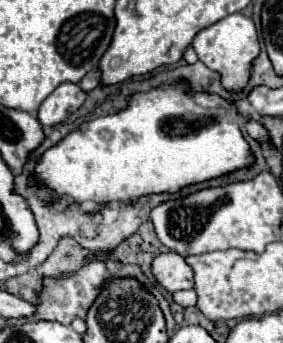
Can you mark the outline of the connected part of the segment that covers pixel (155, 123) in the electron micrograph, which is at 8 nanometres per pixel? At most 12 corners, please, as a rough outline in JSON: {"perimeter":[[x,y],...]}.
{"perimeter":[[138,93],[36,165],[130,203],[252,163],[214,93]]}

